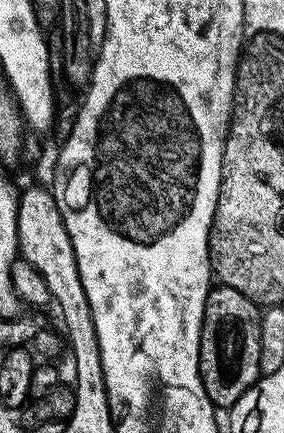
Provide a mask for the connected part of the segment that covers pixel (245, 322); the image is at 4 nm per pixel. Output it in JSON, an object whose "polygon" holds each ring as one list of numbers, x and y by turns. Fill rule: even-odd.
{"polygon":[[211,287,206,295,198,369,204,390,215,409,229,410,260,379,260,322,262,312,240,290]]}

